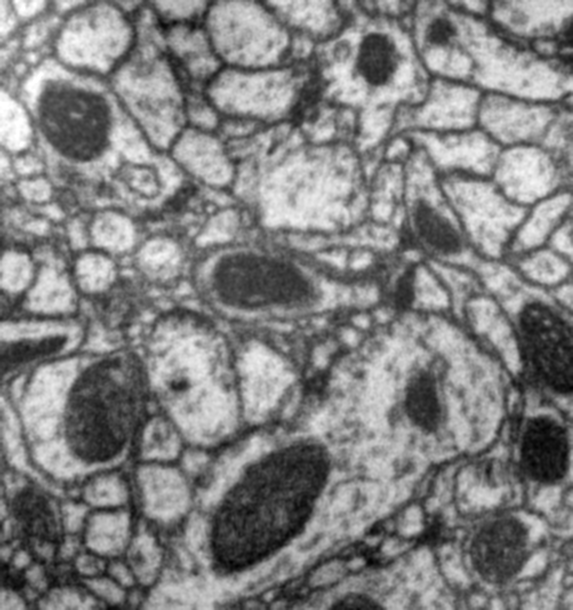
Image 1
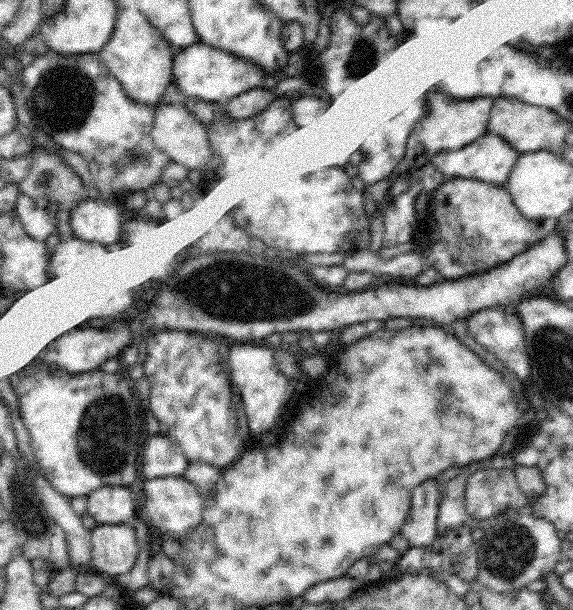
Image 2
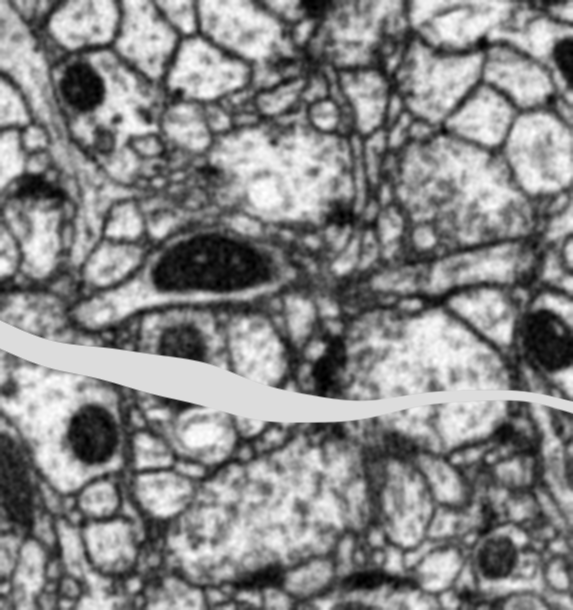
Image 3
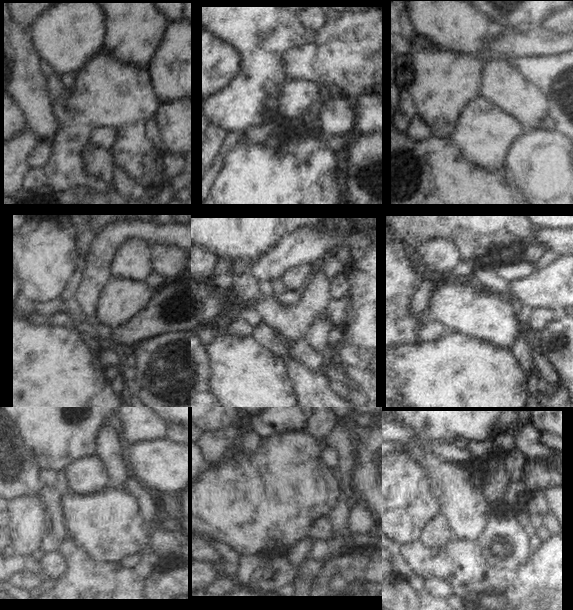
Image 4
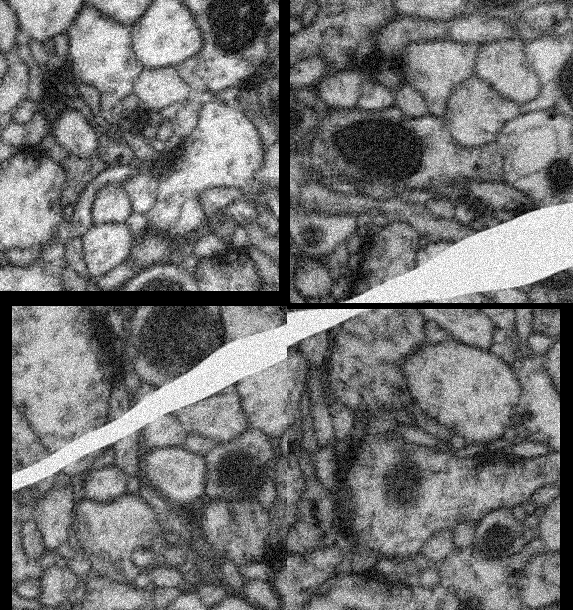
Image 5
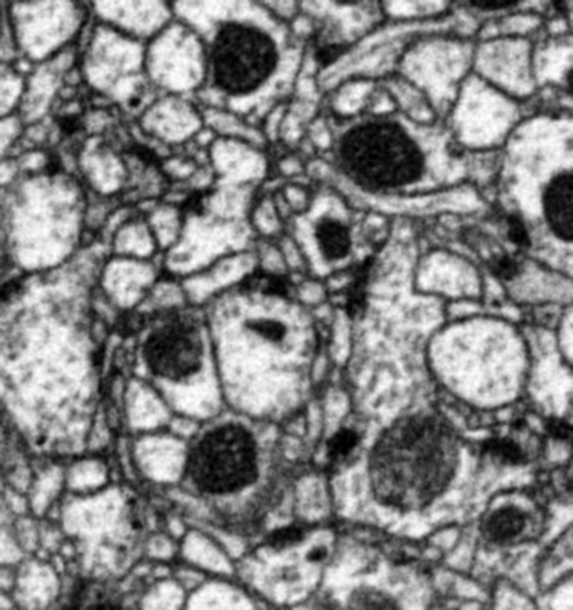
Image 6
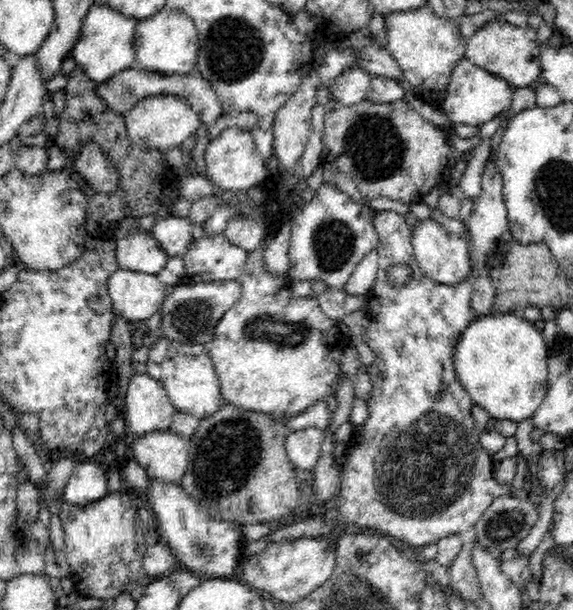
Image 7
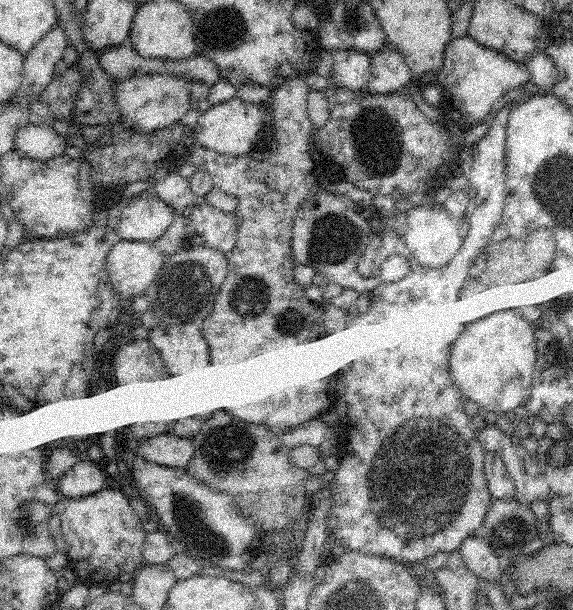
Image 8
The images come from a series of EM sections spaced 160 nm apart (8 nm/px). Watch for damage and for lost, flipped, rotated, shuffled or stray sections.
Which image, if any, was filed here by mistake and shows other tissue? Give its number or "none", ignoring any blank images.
none

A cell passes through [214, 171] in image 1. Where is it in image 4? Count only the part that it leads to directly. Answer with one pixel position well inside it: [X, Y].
[180, 122]

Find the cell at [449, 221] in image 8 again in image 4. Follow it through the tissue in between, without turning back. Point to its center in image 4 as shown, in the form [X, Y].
[491, 317]

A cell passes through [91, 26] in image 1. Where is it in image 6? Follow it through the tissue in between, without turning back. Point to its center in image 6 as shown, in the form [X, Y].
[42, 26]

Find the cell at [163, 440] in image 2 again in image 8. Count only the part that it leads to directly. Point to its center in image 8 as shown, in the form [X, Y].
[141, 376]

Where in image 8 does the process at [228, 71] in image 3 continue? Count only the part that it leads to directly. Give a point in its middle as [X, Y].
[162, 29]

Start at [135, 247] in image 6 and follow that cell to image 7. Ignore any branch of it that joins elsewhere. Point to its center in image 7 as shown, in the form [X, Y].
[141, 254]

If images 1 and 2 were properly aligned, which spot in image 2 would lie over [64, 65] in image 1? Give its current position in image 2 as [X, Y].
[65, 56]

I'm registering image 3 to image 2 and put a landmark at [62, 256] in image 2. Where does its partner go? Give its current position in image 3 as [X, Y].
[81, 260]

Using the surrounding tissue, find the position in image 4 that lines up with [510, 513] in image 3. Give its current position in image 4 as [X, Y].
[510, 510]

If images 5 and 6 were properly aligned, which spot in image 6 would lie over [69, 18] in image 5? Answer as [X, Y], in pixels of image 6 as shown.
[83, 49]

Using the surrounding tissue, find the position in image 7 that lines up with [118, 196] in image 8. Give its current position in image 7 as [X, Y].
[120, 224]

